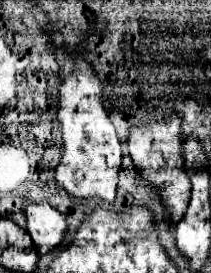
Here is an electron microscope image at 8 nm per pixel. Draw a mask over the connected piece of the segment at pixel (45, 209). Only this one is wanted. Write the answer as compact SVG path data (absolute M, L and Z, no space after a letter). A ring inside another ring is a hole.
M22 201L22 213L26 217L26 231L30 233L36 251L48 253L60 245L64 231L68 229L66 217L52 205Z

